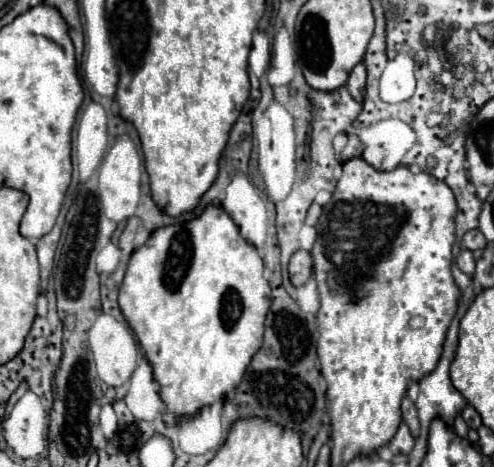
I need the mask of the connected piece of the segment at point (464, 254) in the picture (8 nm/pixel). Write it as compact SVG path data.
M462 250L460 256L456 258L456 264L458 264L458 268L460 268L462 272L472 274L472 272L474 272L474 256L472 256L472 252L470 252L470 250Z

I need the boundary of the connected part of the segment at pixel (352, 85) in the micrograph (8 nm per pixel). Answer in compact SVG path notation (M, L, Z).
M362 62L352 70L346 88L348 88L350 96L352 96L356 102L362 102L362 100L364 100L364 92L366 92L366 68L364 68Z

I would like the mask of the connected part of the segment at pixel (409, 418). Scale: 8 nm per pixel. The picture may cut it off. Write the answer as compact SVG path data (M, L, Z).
M408 396L402 400L402 420L408 424L408 428L410 428L412 436L414 436L414 438L418 438L418 434L420 434L418 414L416 414L416 406L414 406L414 402L412 402Z

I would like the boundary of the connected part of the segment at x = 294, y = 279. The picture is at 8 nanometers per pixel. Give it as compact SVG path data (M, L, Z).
M296 252L292 258L290 258L290 282L294 286L302 286L306 284L306 280L310 278L312 274L312 256L308 252Z

